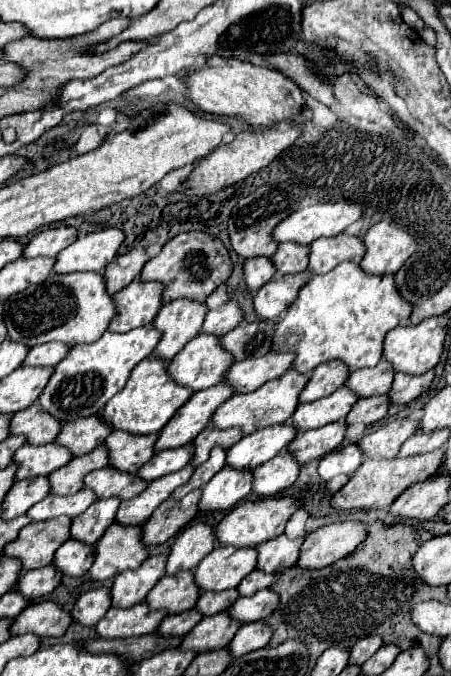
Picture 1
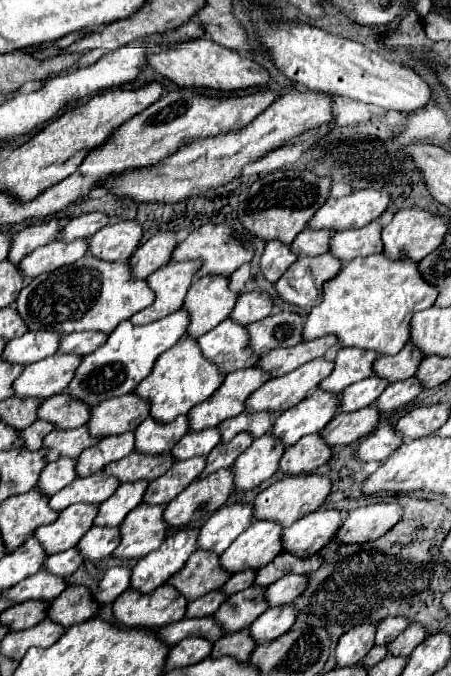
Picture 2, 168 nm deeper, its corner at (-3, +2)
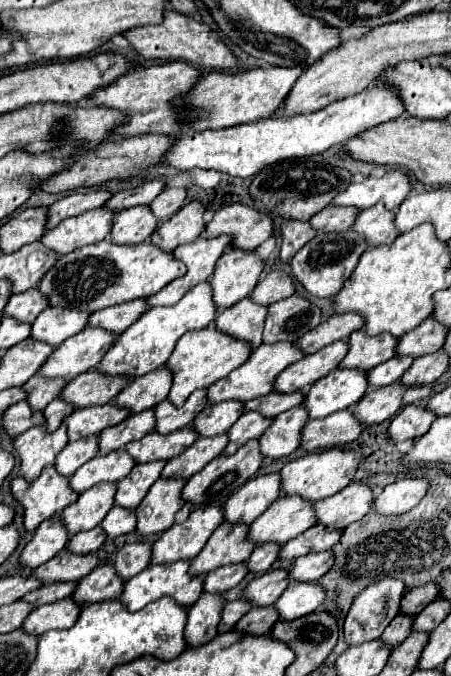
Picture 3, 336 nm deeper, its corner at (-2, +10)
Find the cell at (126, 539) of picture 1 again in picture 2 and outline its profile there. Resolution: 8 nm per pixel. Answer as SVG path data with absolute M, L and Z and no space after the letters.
M140 504L136 510L132 510L120 524L120 544L112 556L118 560L140 560L152 550L160 548L168 528L162 520L164 508L166 506Z

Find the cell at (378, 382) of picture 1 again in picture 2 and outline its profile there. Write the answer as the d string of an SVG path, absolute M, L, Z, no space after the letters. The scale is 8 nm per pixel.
M406 344L396 356L376 358L372 370L374 370L374 376L378 378L384 378L388 382L398 382L398 380L406 380L414 376L416 364L420 364L420 360L422 360L420 352L416 352L412 344Z

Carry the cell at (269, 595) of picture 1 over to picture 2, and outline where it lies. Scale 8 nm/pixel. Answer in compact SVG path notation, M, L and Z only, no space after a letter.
M284 576L276 580L268 588L264 588L264 600L268 606L284 606L290 604L300 592L304 592L304 578L306 576Z

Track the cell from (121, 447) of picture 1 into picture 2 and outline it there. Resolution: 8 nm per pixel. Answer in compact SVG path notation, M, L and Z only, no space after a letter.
M178 416L170 424L156 424L152 418L146 418L136 430L134 450L140 454L168 454L172 446L188 432L188 418Z

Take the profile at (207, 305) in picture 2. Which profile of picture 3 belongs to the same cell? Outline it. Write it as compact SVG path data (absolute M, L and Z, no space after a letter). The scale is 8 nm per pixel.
M231 248L221 258L209 278L213 286L213 300L219 310L233 306L235 302L247 298L263 272L265 260L255 252Z

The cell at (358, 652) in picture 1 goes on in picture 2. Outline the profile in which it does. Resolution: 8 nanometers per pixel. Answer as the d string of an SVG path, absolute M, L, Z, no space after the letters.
M388 618L388 620L384 620L384 622L380 622L378 624L378 630L376 630L376 640L374 640L374 644L376 646L386 646L386 644L390 644L402 630L406 630L410 624L408 624L408 620L404 620L404 618Z

